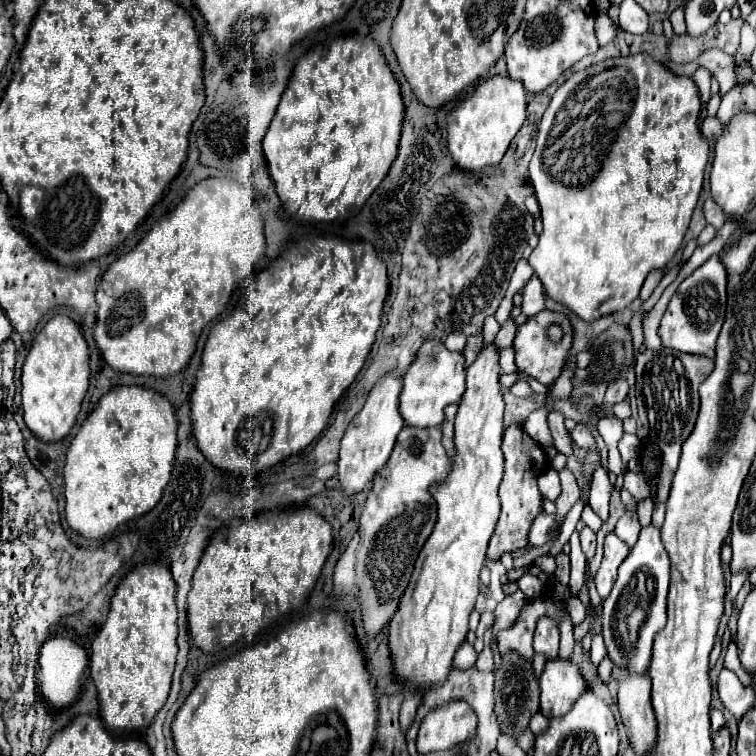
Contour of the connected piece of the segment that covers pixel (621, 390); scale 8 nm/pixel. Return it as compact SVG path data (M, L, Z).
M623 377L615 379L615 381L609 383L609 387L607 387L607 393L605 393L605 401L603 401L603 405L605 405L605 403L621 403L621 401L627 397L627 391L629 391L627 381L625 381Z

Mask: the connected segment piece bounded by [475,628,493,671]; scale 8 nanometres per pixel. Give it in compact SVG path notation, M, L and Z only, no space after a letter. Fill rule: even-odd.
M488 628L484 634L485 648L479 655L477 655L477 663L475 663L475 667L481 669L481 671L493 671L493 655L491 655L490 650L492 633L492 628Z

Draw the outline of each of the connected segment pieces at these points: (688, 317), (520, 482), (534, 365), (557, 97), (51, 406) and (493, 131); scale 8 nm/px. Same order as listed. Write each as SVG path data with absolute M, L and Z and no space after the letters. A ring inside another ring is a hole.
M717 255L707 259L685 281L681 281L659 325L659 337L663 347L669 347L681 353L705 355L713 359L715 341L725 319L725 303L727 303L725 285L727 285L727 273L725 273L725 267L719 263Z
M513 423L505 429L503 437L503 455L505 455L505 475L499 487L499 499L501 499L501 517L497 521L495 533L487 547L487 561L499 561L503 553L515 553L519 549L527 547L527 537L531 523L537 515L543 513L543 495L537 487L537 477L543 475L551 461L541 445L535 445L533 439L525 433L521 423Z
M541 311L537 315L533 315L525 325L519 327L517 331L517 337L515 337L515 343L513 343L513 349L515 349L515 363L517 363L517 369L519 373L523 375L529 375L533 379L537 379L539 383L543 383L547 389L551 389L565 365L565 359L569 355L569 349L571 349L571 343L573 343L573 329L571 329L571 323L569 319L563 315L563 313L557 313L557 311ZM551 323L559 323L563 327L563 339L559 345L551 345L545 337L545 327L551 325Z
M641 55L607 59L607 61L591 67L589 73L585 69L585 71L571 75L555 91L547 111L543 113L543 119L539 123L539 129L537 129L537 147L535 147L535 153L531 157L531 165L529 165L531 185L535 189L535 197L539 201L541 217L543 217L543 233L539 237L539 245L533 249L533 253L529 257L529 265L533 267L535 275L541 279L547 295L551 299L555 299L557 303L569 307L575 315L579 315L585 321L593 321L593 319L623 311L627 305L631 305L639 297L639 291L641 291L645 277L651 271L665 269L673 261L675 253L683 245L683 237L685 237L685 231L689 227L691 213L697 207L697 201L699 201L699 195L703 189L705 167L709 161L709 143L703 137L701 127L699 127L701 97L699 97L699 89L693 83L693 79L691 77L679 77L671 69L667 69L661 61L653 59L653 75L645 75L647 81L635 85L637 93L617 93L617 83L621 83L621 79L625 79L623 73L633 73L633 71L635 73L641 71Z
M55 315L37 333L31 351L23 363L21 375L23 419L27 427L43 441L63 439L81 409L81 401L89 389L89 347L79 325L67 315Z
M493 75L479 83L471 95L447 113L447 149L453 161L465 171L481 171L497 165L525 121L525 107L527 93L519 81Z

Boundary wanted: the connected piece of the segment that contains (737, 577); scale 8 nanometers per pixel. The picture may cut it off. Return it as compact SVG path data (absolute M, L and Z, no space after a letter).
M737 571L735 575L731 575L731 585L729 585L729 591L726 593L724 598L725 603L727 598L736 598L737 591L741 589L741 585L743 585L747 579L749 579L749 573L743 573L743 571L741 571L741 573Z

